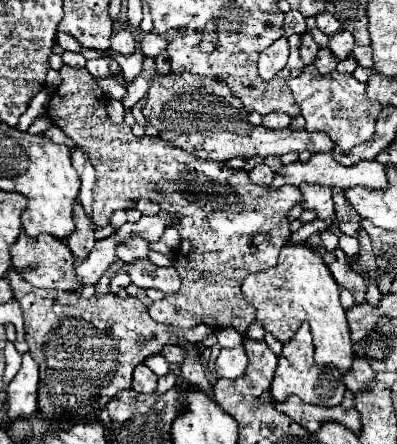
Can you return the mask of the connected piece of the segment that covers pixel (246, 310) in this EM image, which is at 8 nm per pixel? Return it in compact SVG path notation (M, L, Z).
M64 65L60 69L62 83L54 91L46 115L52 119L56 127L60 127L82 151L88 153L90 163L96 169L96 185L94 185L94 207L92 221L98 227L106 227L110 217L118 209L136 207L138 199L146 197L160 203L160 209L172 215L174 227L180 233L180 247L176 251L176 271L180 275L182 287L176 293L168 293L162 301L154 301L148 307L148 315L164 325L176 325L182 329L194 327L198 323L208 323L214 329L218 327L234 327L242 335L248 325L254 321L254 309L248 301L240 297L240 279L250 273L270 269L278 263L278 255L282 247L290 239L288 227L288 209L300 203L300 191L294 185L284 185L278 189L270 189L264 185L256 185L250 181L246 169L232 169L224 163L214 163L208 159L194 157L184 149L174 147L170 141L162 137L144 135L142 139L132 133L126 123L112 123L106 115L108 97L96 83L96 79L88 73L88 69L72 69Z

